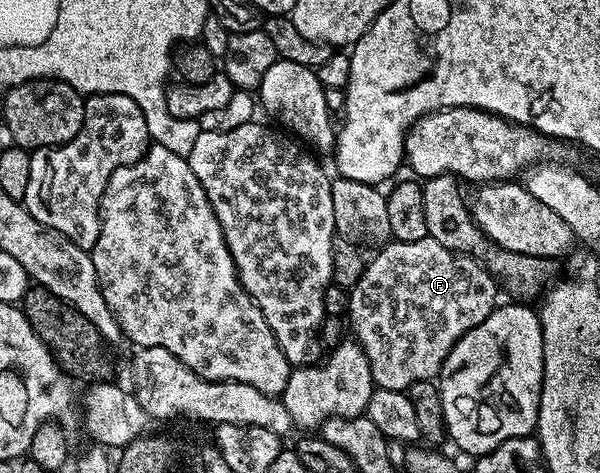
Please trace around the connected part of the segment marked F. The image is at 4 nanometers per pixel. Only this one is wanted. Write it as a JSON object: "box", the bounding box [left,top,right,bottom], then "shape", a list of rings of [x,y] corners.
{"box":[347,235,499,392],"shape":[[[429,235],[424,236],[419,242],[399,242],[398,240],[393,240],[385,244],[376,254],[378,256],[374,260],[372,257],[366,263],[363,278],[359,278],[357,285],[349,292],[347,320],[351,325],[352,335],[355,337],[357,343],[363,346],[363,350],[367,354],[367,360],[371,362],[371,374],[373,375],[374,385],[378,388],[403,392],[415,382],[423,382],[424,380],[436,381],[440,377],[441,368],[445,365],[445,359],[451,354],[453,347],[472,328],[484,322],[491,315],[494,308],[498,307],[499,299],[497,300],[497,292],[499,293],[499,284],[494,277],[490,276],[488,268],[478,263],[474,257],[447,250],[447,246],[435,242]]]}

